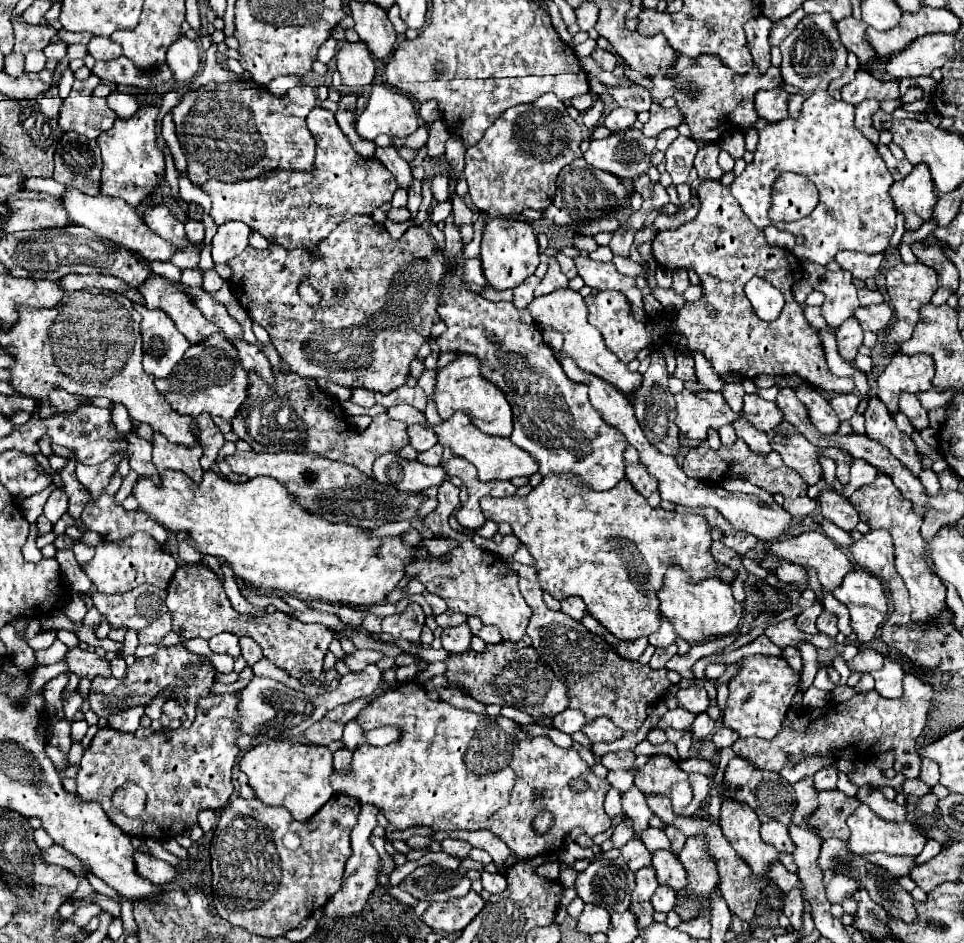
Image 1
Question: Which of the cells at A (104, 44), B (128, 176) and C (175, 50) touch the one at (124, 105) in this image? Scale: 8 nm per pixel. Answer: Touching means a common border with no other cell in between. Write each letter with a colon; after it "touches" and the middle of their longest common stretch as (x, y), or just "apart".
A: apart
B: touches (129, 116)
C: apart

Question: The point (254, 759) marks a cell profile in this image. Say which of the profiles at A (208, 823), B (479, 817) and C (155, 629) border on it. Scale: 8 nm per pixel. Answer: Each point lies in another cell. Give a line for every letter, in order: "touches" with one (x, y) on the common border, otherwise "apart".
A: apart
B: touches (330, 783)
C: apart

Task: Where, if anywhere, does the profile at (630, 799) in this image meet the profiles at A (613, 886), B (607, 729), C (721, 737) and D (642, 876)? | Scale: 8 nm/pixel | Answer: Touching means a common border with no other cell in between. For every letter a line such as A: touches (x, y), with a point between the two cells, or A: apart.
A: apart
B: apart
C: apart
D: apart

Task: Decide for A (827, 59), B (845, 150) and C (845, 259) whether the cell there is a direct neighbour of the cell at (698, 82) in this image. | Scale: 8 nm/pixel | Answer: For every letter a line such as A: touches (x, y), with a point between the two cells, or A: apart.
A: touches (780, 74)
B: touches (757, 142)
C: apart

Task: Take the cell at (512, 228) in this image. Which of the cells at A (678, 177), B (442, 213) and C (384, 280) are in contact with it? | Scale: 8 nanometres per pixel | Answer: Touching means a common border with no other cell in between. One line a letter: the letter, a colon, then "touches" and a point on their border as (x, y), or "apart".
A: apart
B: apart
C: apart

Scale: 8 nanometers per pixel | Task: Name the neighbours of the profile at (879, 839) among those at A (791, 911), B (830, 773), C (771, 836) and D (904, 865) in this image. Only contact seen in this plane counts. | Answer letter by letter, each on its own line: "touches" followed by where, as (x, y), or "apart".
A: apart
B: apart
C: apart
D: touches (889, 854)

